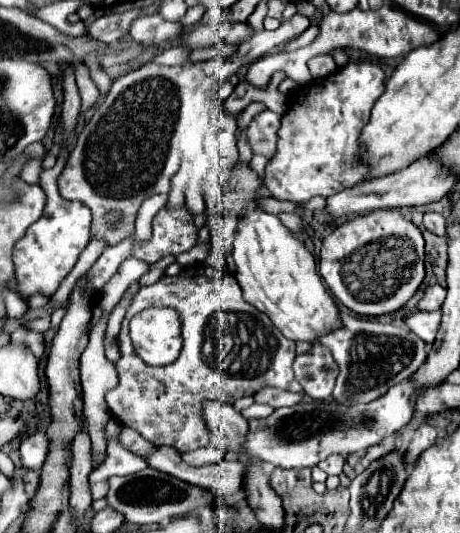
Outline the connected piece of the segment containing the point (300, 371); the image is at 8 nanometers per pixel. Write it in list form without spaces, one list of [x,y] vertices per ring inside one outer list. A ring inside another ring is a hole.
[[[320,344],[318,348],[310,348],[306,354],[296,356],[294,374],[308,398],[326,400],[332,394],[338,366],[330,356],[330,348]]]

